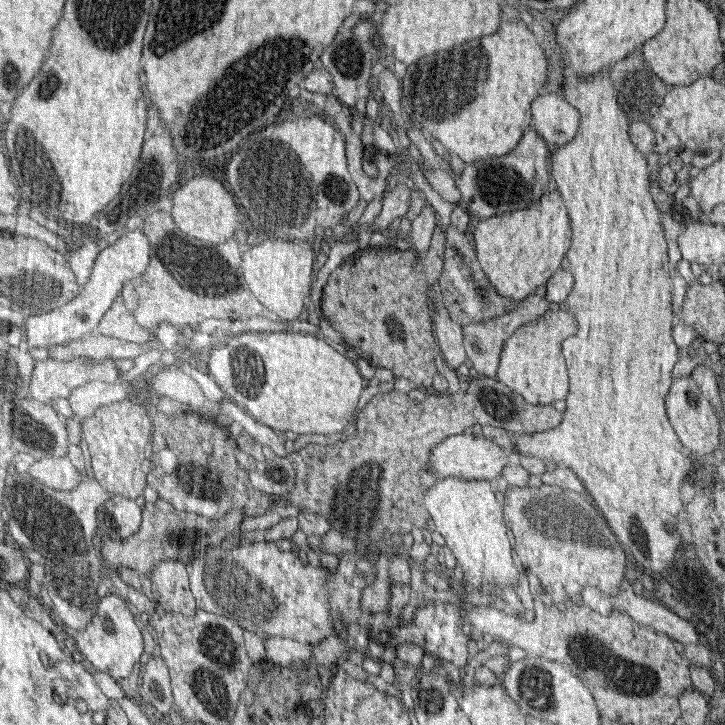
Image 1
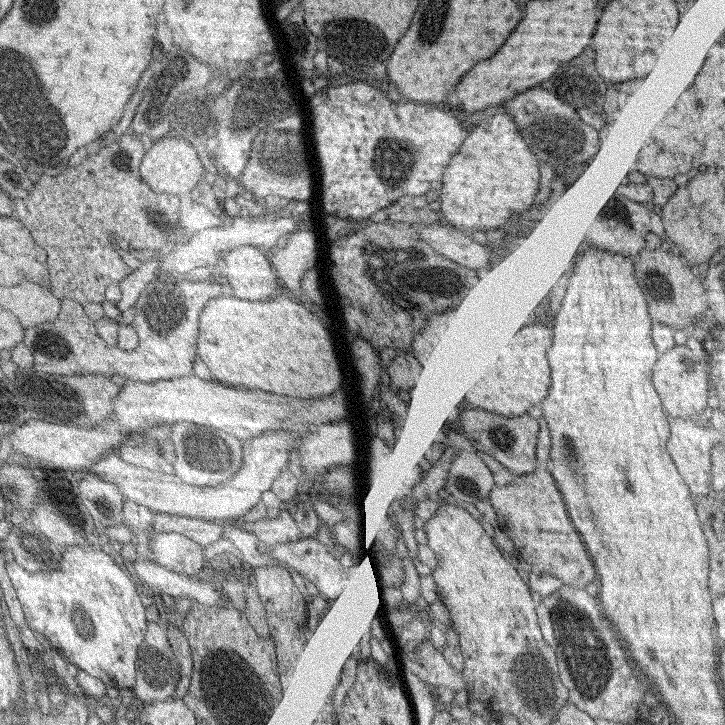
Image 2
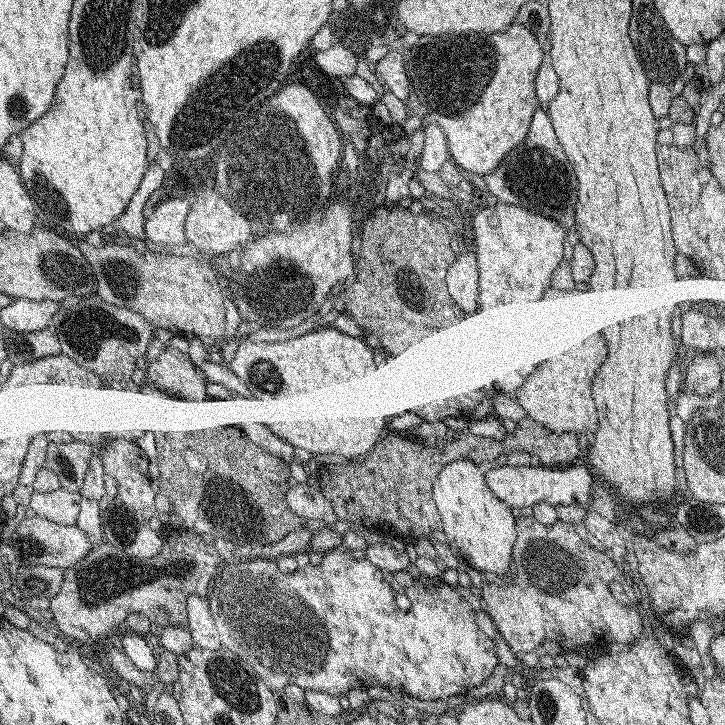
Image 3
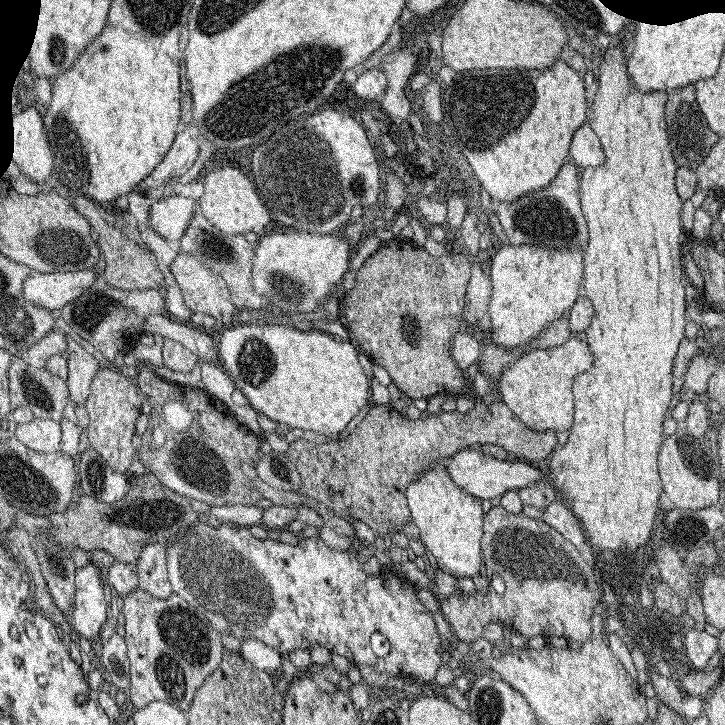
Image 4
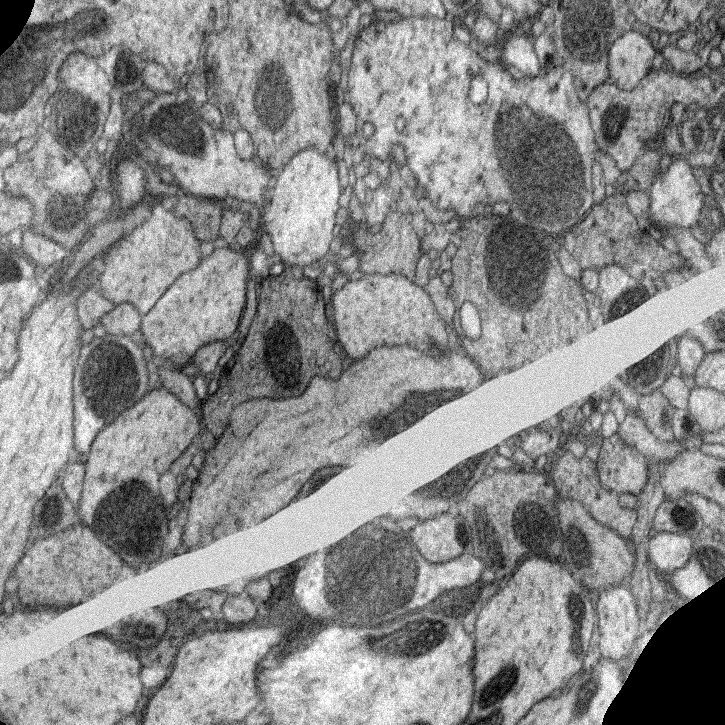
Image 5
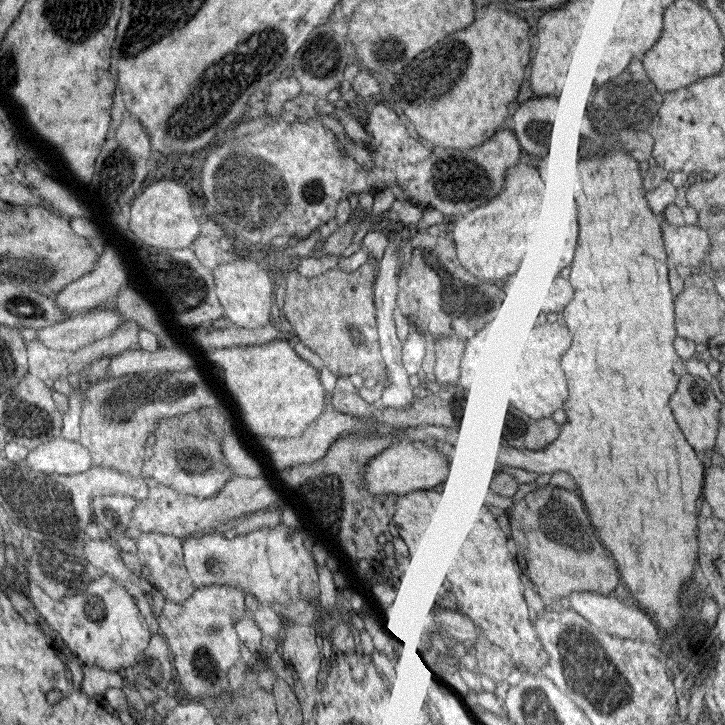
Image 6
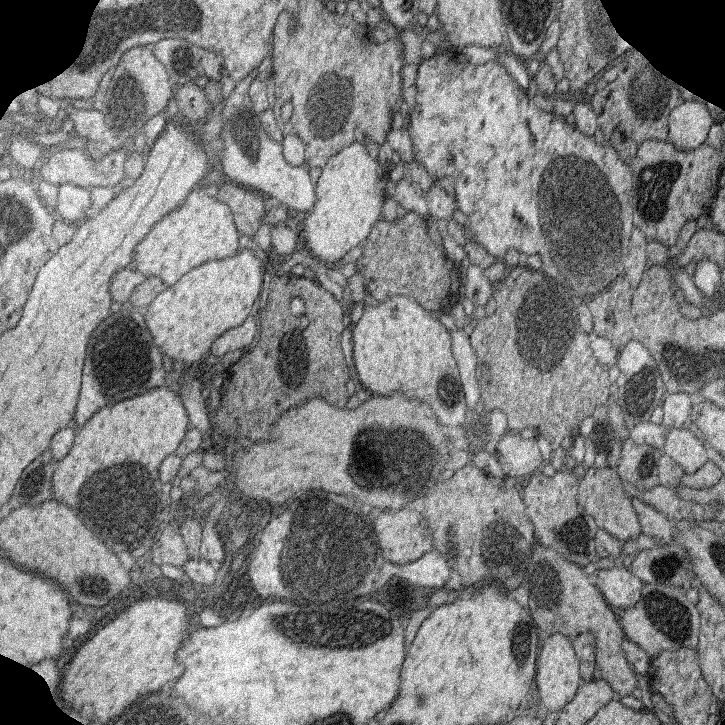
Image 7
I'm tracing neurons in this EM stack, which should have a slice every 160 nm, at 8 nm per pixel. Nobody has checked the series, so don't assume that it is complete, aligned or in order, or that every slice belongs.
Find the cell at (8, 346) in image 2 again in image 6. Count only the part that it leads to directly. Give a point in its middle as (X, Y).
(77, 333)

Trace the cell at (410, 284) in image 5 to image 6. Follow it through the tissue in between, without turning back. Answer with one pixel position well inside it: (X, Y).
(264, 391)

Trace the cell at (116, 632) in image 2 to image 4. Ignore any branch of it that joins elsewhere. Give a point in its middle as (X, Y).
(90, 613)

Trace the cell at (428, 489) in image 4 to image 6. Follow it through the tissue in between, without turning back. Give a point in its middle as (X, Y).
(481, 571)

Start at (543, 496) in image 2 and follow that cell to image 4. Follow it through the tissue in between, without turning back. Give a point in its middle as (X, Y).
(534, 560)

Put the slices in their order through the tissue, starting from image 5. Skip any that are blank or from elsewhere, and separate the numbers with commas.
5, 7, 3, 4, 1, 6, 2

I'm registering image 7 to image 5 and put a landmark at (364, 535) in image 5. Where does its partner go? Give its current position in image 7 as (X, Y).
(325, 508)

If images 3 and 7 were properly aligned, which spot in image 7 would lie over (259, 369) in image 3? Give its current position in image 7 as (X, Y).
(452, 414)

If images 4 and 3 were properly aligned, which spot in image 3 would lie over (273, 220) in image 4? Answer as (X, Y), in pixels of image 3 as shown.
(252, 220)

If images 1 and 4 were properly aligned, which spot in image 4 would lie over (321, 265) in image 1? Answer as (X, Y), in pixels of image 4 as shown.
(335, 260)

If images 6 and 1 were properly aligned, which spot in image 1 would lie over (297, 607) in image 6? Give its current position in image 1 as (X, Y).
(289, 623)

